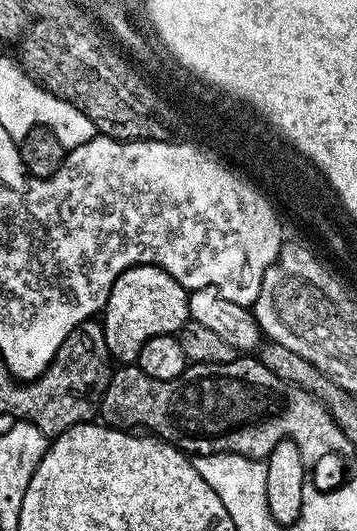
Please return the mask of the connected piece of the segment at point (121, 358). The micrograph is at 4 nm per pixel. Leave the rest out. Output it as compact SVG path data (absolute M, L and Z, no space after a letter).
M137 264L117 275L103 309L104 316L105 345L110 357L118 365L129 366L136 361L143 342L181 331L189 319L189 292L167 270L153 264Z

